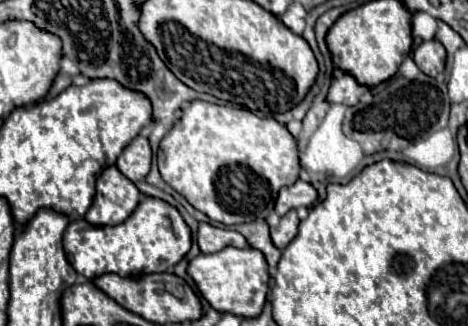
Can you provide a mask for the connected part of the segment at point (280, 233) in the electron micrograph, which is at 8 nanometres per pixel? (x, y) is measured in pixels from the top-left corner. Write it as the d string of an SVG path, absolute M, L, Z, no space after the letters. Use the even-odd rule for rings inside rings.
M289 211L287 215L281 217L281 223L277 227L271 229L271 239L273 243L283 249L291 239L295 239L297 235L297 227L299 227L299 217L297 217L297 211Z

